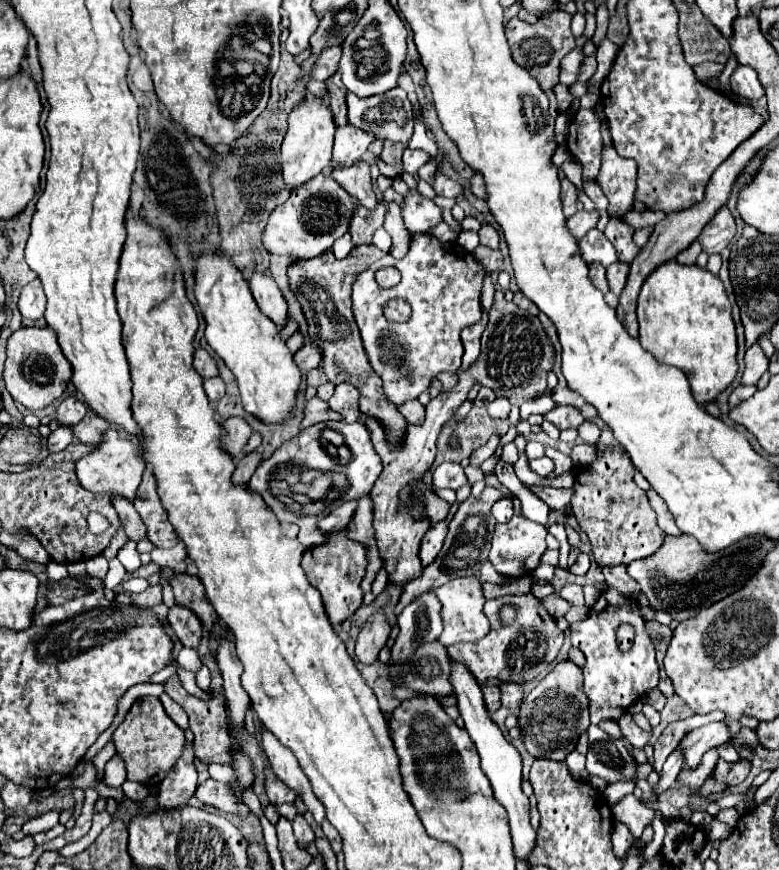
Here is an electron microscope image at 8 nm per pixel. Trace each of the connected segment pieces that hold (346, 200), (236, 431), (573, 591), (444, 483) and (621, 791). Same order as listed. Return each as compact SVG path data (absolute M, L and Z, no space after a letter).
M321 173L317 179L305 183L305 187L293 189L289 199L271 211L263 231L263 247L269 253L289 255L293 259L311 259L321 255L321 251L327 251L335 239L349 229L353 209L355 205L341 185L333 177Z
M229 417L223 421L223 427L227 429L227 437L225 437L223 445L231 455L237 457L243 451L243 447L247 445L253 429L249 427L249 423L243 417Z
M567 585L559 595L561 595L565 601L569 601L571 605L575 605L575 607L583 607L583 605L585 605L581 585Z
M441 463L433 473L433 485L437 489L459 489L467 483L467 475L459 463Z
M611 783L605 789L605 797L607 797L609 803L615 803L617 799L621 799L621 795L627 795L631 791L633 791L633 785L631 783Z

